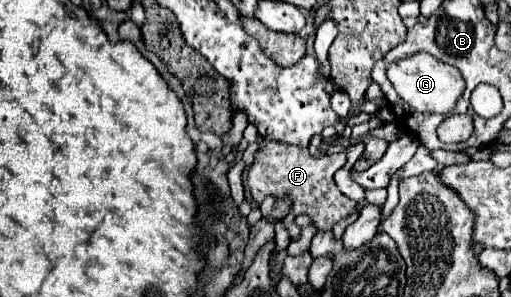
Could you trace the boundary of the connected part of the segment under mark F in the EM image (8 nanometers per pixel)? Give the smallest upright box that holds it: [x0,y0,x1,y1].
[247,138,357,240]

